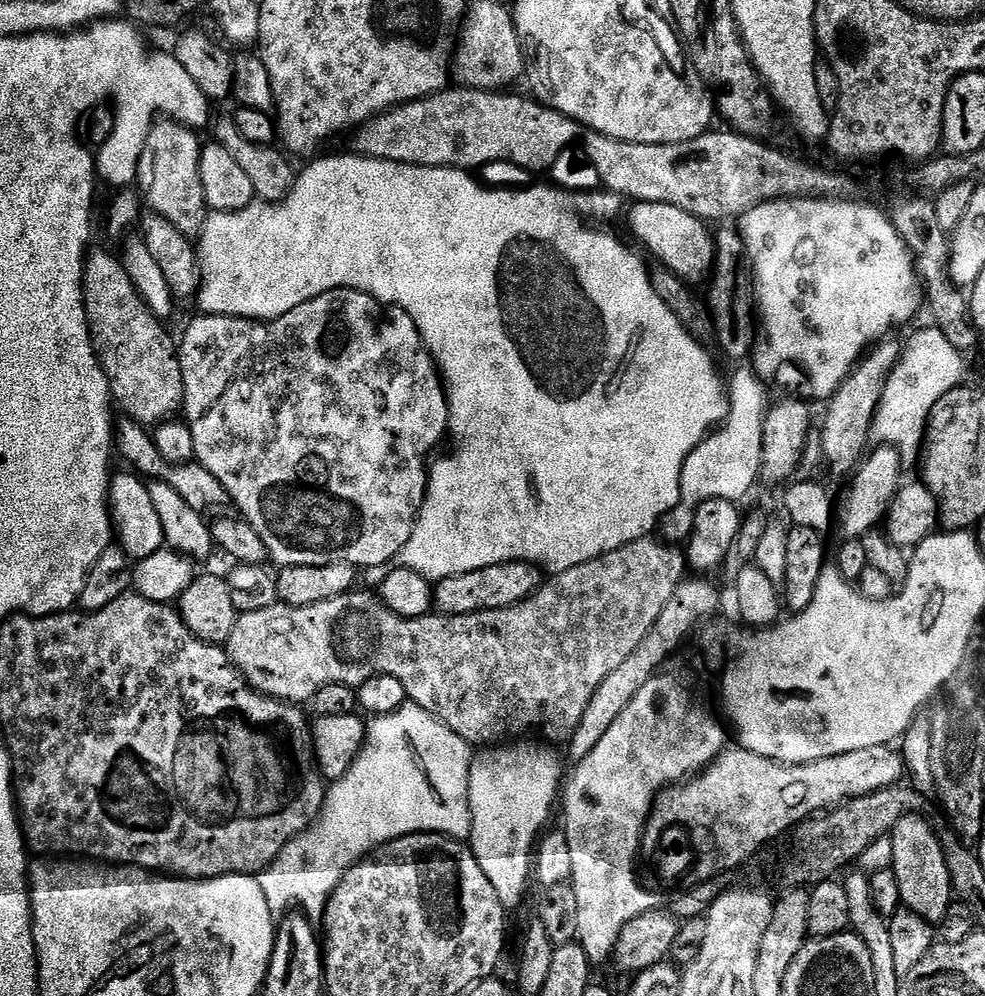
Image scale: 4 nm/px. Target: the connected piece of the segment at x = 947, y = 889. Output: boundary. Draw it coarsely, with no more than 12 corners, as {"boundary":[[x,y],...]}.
{"boundary":[[920,814],[892,828],[901,905],[940,922],[954,903],[935,830]]}

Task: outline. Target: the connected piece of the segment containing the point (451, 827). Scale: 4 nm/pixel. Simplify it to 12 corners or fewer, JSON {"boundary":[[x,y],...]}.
{"boundary":[[407,702],[367,725],[258,879],[310,921],[362,859],[472,835],[473,749]]}

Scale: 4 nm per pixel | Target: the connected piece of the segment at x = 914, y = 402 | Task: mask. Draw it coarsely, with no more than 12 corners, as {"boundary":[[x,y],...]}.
{"boundary":[[935,326],[905,345],[871,439],[910,470],[965,357]]}

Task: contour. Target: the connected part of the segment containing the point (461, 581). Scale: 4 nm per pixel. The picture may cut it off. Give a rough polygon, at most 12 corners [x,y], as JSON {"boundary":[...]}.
{"boundary":[[524,560],[435,581],[442,616],[502,610],[540,589]]}

